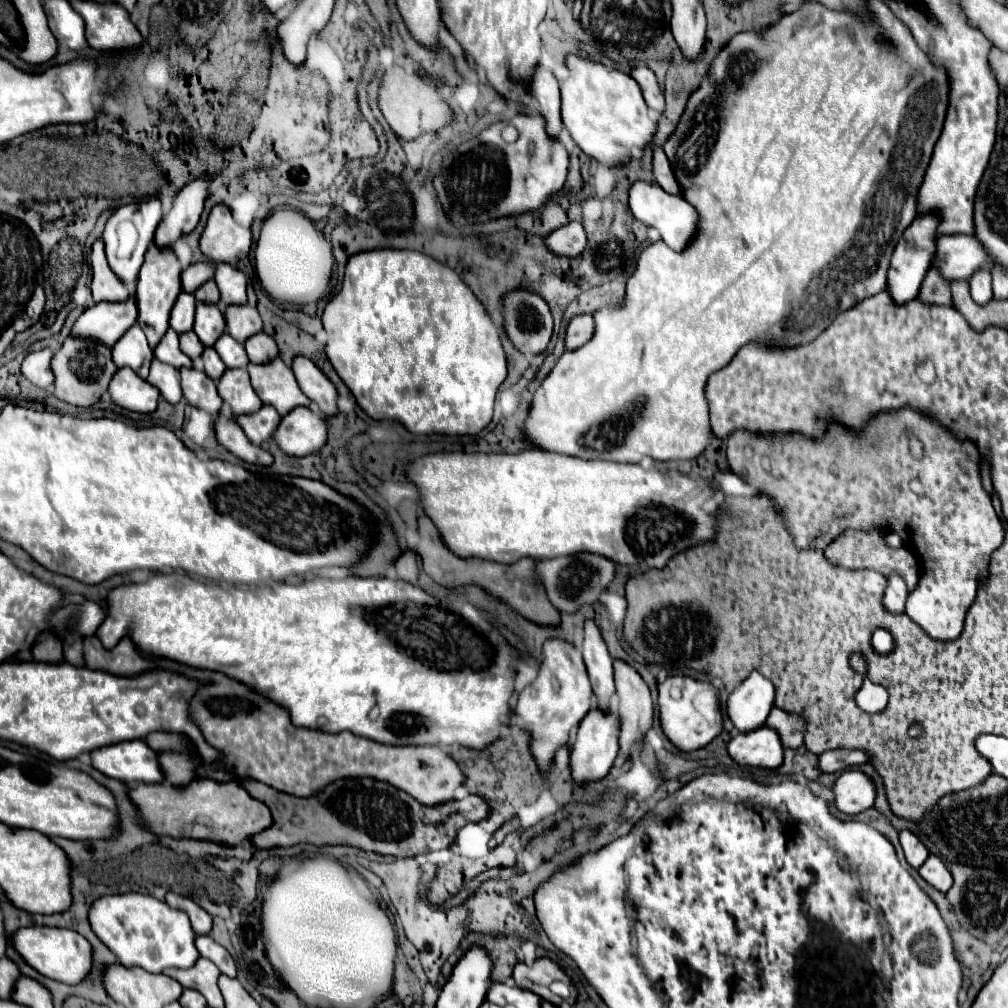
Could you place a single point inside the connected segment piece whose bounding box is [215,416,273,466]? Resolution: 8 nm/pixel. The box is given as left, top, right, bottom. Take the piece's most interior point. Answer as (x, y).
(229, 435)

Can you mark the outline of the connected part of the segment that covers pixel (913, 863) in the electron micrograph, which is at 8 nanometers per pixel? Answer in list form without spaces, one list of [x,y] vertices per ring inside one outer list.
[[[901,830],[901,832],[899,832],[899,842],[901,842],[901,848],[903,848],[903,854],[905,854],[907,864],[909,864],[911,868],[919,870],[921,864],[923,864],[923,862],[927,860],[927,856],[929,856],[927,848],[925,848],[925,846],[921,844],[921,840],[919,840],[913,832],[909,832],[909,830]]]

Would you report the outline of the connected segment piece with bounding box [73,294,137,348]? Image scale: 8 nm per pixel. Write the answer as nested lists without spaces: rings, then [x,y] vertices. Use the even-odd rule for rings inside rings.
[[[135,294],[125,302],[99,302],[87,308],[73,326],[73,336],[85,336],[109,348],[137,322]]]

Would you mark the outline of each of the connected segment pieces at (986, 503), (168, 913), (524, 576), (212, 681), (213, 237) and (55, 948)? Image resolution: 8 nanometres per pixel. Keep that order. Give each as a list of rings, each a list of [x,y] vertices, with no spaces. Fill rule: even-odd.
[[[903,408],[899,412],[891,412],[891,414],[881,414],[877,416],[861,434],[851,434],[849,430],[839,428],[839,424],[831,424],[827,428],[827,434],[823,440],[807,440],[801,436],[757,436],[751,432],[735,432],[729,436],[727,440],[729,448],[727,448],[727,460],[729,460],[729,468],[735,470],[735,474],[745,480],[747,484],[751,484],[757,494],[771,498],[777,508],[779,514],[783,516],[783,520],[787,522],[787,530],[791,530],[793,542],[799,550],[825,550],[827,544],[831,544],[841,532],[845,530],[873,530],[873,528],[881,528],[881,530],[889,530],[901,536],[903,546],[909,548],[919,562],[919,570],[921,570],[921,578],[917,588],[909,594],[907,604],[905,604],[905,614],[923,628],[923,632],[927,632],[933,640],[955,640],[961,630],[963,630],[963,620],[965,614],[969,610],[969,606],[975,602],[977,598],[977,590],[979,590],[979,582],[989,578],[989,558],[991,552],[995,548],[999,548],[999,544],[1003,544],[1005,532],[1003,526],[995,514],[995,508],[991,504],[991,498],[987,496],[987,492],[981,486],[981,476],[979,476],[979,450],[973,442],[961,442],[955,440],[955,436],[951,436],[949,430],[945,430],[943,426],[939,426],[933,418],[927,416],[919,416],[919,412],[911,410],[911,408]],[[911,438],[917,438],[923,446],[923,456],[915,458],[911,454]]]
[[[127,892],[115,896],[101,896],[91,904],[89,912],[91,930],[97,938],[117,956],[123,966],[139,966],[151,974],[159,974],[165,968],[189,968],[199,958],[193,944],[195,932],[189,918],[151,894]]]
[[[419,516],[419,544],[417,552],[423,560],[423,570],[441,586],[445,588],[457,588],[457,586],[479,586],[487,594],[491,594],[497,600],[503,600],[509,604],[515,612],[519,612],[523,618],[531,620],[539,626],[559,626],[561,618],[555,612],[555,608],[549,604],[549,600],[543,596],[545,592],[537,586],[535,588],[535,562],[529,558],[517,560],[513,564],[499,564],[499,562],[485,562],[485,560],[463,560],[451,554],[445,544],[441,542],[433,522],[427,516]]]
[[[195,670],[187,678],[197,680],[199,688],[189,704],[189,716],[199,726],[205,740],[223,752],[221,762],[235,766],[235,774],[249,776],[291,796],[313,796],[325,784],[341,778],[377,778],[405,790],[425,806],[453,800],[455,788],[463,784],[459,764],[439,748],[389,746],[355,736],[351,732],[327,734],[309,728],[295,728],[287,710],[251,692],[247,686],[219,672]]]
[[[225,204],[213,206],[201,234],[201,252],[213,262],[233,262],[239,252],[249,252],[251,230],[239,226]]]
[[[27,926],[19,928],[9,936],[9,946],[41,976],[63,982],[79,984],[91,970],[91,944],[77,932],[67,928],[47,928],[47,926]]]

